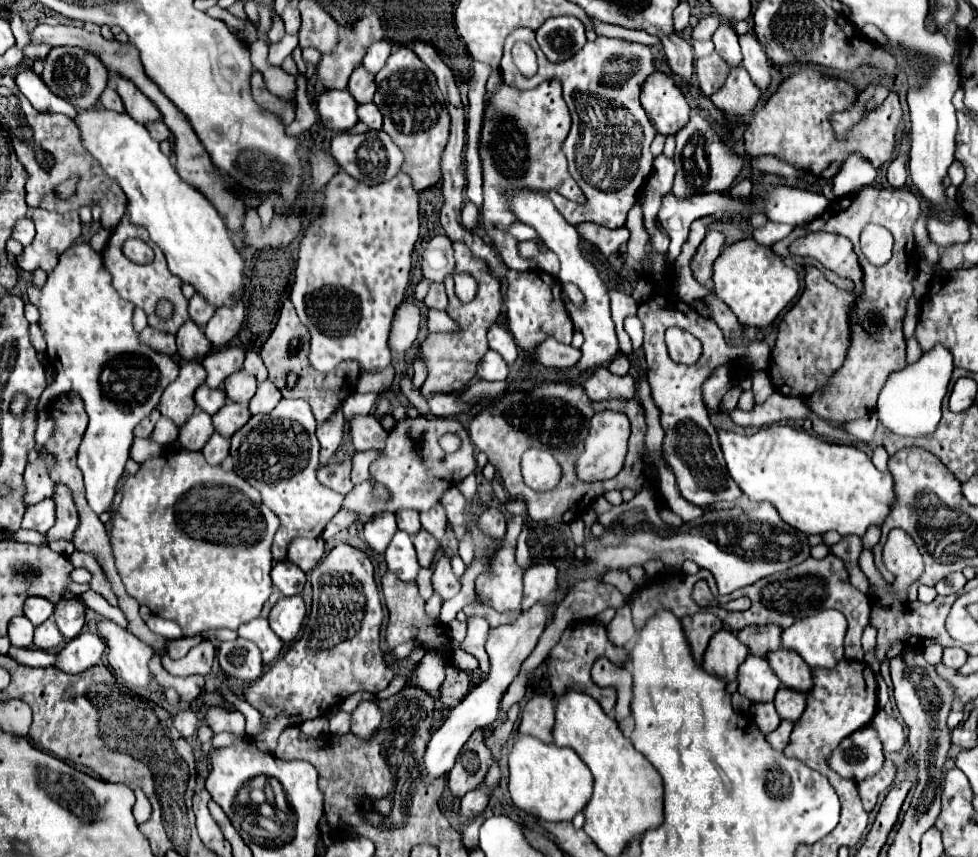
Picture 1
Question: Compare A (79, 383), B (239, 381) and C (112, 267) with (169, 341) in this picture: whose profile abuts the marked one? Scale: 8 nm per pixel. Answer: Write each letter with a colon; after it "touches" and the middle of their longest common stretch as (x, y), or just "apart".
A: touches (151, 347)
B: apart
C: touches (161, 330)

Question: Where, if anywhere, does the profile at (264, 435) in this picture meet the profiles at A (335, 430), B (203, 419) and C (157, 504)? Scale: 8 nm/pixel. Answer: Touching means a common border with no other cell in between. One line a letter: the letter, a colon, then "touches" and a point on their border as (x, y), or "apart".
A: touches (318, 443)
B: apart
C: touches (263, 504)

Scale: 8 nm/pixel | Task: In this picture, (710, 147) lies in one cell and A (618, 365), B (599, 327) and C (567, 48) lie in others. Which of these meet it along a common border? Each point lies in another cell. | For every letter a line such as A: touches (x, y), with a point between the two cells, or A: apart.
A: apart
B: apart
C: apart

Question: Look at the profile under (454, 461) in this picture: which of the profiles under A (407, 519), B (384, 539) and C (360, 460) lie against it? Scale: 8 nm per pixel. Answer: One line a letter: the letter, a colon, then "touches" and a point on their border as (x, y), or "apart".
A: touches (407, 509)
B: touches (379, 515)
C: touches (371, 464)

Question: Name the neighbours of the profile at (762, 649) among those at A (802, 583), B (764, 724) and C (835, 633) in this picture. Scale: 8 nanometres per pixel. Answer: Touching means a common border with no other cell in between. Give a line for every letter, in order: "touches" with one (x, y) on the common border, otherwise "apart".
A: touches (760, 625)
B: apart
C: touches (780, 638)

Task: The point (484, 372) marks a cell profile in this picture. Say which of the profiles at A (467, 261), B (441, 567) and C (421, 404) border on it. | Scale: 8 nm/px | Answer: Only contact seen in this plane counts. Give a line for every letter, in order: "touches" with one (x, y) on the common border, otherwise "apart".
A: touches (479, 362)
B: apart
C: apart

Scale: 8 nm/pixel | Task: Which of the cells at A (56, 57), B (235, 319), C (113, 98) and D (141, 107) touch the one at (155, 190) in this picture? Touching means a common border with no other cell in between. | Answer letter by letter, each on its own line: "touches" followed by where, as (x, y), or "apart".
A: touches (88, 108)
B: touches (229, 306)
C: touches (111, 110)
D: touches (134, 119)

